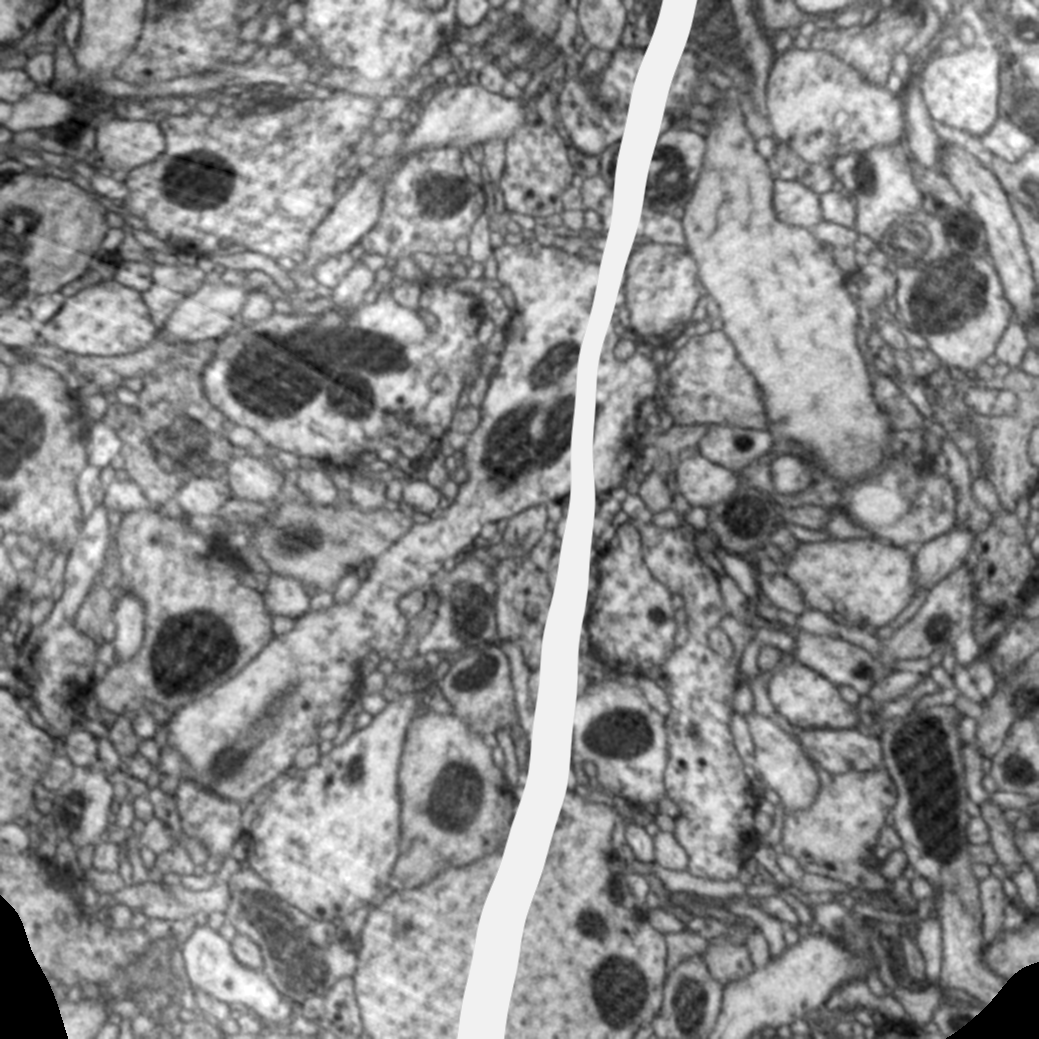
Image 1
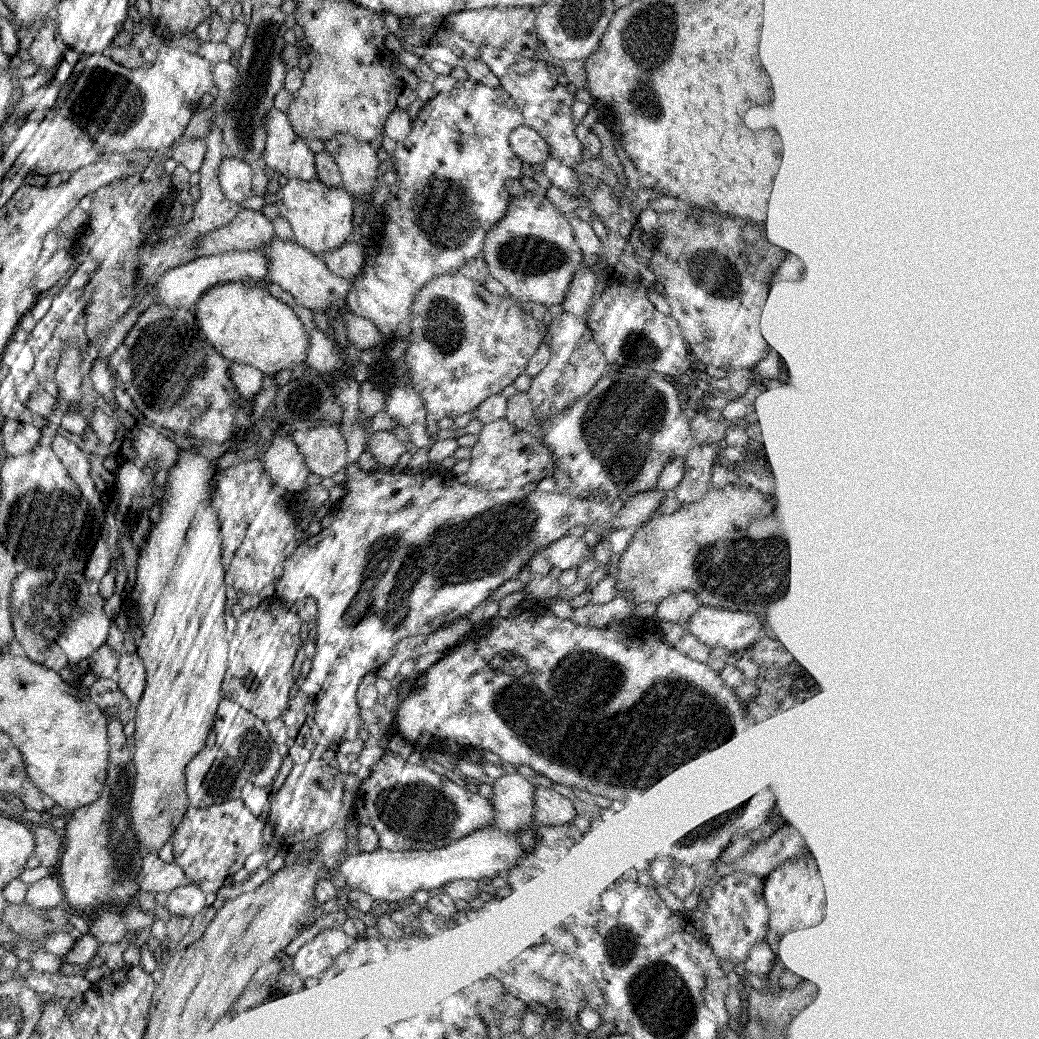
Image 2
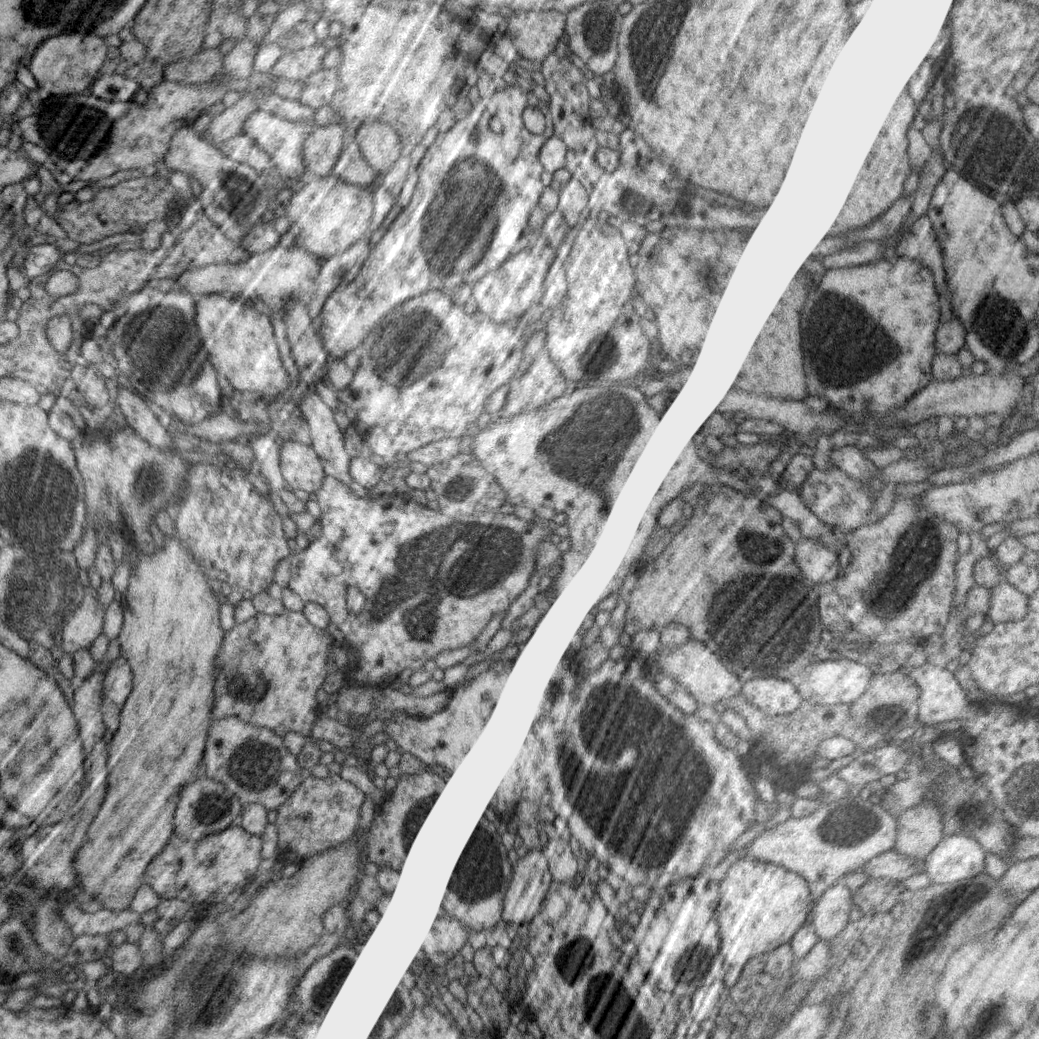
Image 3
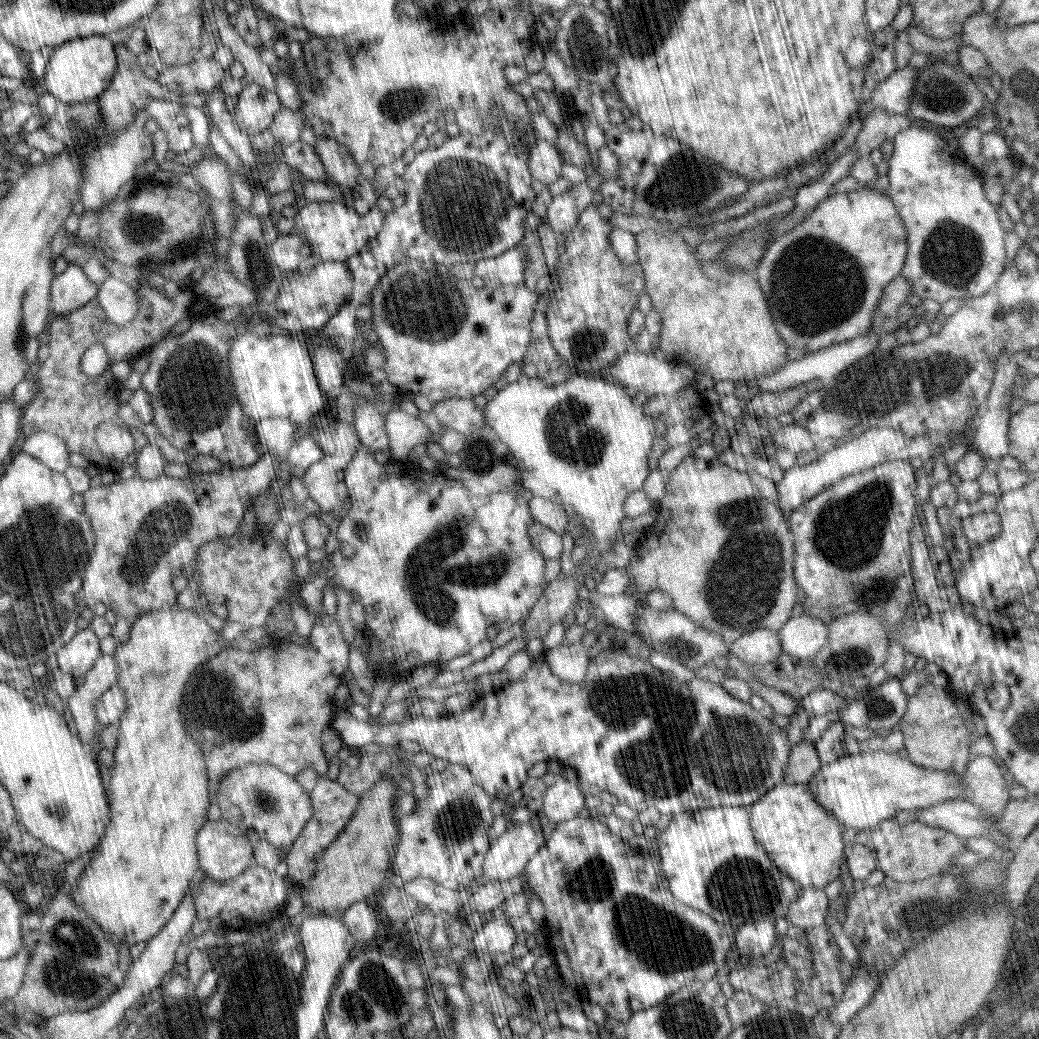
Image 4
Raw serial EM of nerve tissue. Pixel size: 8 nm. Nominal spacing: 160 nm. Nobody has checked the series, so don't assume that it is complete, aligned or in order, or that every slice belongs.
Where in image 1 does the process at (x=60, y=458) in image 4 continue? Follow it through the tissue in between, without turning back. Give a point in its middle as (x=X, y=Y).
(x=1009, y=350)

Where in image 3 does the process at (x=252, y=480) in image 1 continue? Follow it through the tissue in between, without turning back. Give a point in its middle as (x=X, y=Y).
(x=697, y=668)

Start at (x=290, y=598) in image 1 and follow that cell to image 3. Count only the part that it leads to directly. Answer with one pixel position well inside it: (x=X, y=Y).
(x=817, y=561)

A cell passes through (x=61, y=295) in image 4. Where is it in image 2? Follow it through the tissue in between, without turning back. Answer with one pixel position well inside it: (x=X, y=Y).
(x=59, y=265)

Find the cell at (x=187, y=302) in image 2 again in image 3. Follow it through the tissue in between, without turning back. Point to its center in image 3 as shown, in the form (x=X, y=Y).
(x=277, y=276)

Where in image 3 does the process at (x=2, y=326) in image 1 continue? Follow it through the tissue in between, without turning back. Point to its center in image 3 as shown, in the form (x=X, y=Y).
(x=831, y=909)

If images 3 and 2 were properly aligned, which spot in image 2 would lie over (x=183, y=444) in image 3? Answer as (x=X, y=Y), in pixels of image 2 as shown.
(x=194, y=459)

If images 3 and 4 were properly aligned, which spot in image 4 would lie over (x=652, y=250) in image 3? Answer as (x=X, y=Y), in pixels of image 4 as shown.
(x=651, y=247)

